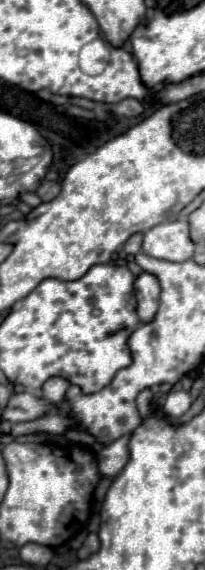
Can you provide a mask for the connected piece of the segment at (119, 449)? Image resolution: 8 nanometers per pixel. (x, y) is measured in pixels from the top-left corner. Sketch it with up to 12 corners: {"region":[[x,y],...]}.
{"region":[[128,434],[98,454],[102,476],[118,476],[130,458]]}

